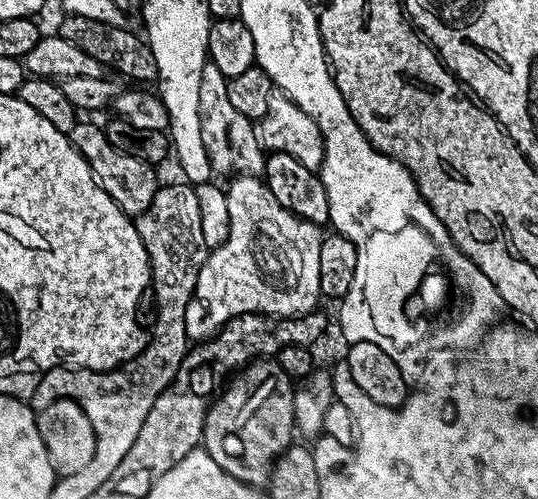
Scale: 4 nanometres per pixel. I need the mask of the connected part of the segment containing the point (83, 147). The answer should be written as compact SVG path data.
M80 120L71 128L69 136L73 147L77 147L80 155L89 163L96 181L103 191L113 198L117 207L121 207L121 211L132 219L139 217L149 207L149 203L153 203L153 195L161 188L161 181L155 178L155 173L151 170L154 168L148 162L135 157L131 153L122 153L107 138L106 132L102 128L98 129L91 122L94 120L83 120Z

